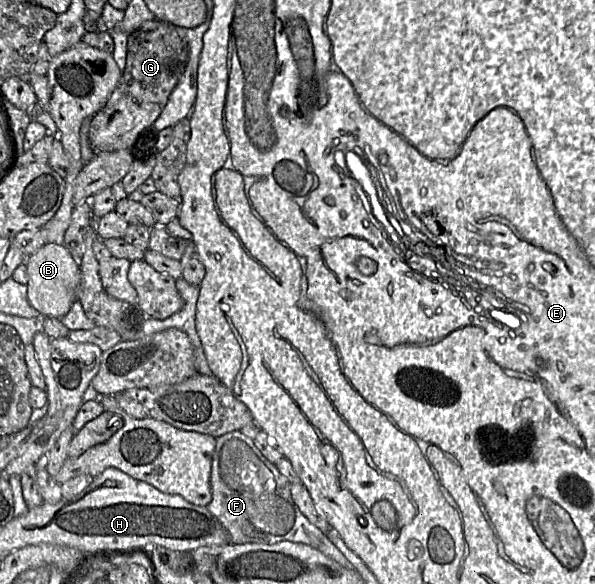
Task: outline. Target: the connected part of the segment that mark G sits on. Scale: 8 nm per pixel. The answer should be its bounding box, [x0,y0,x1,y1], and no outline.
[88,22,188,153]

